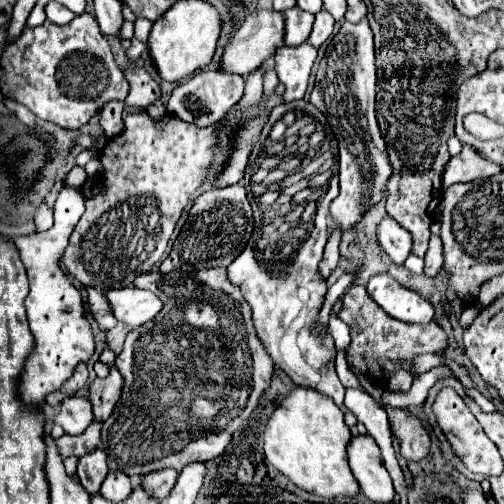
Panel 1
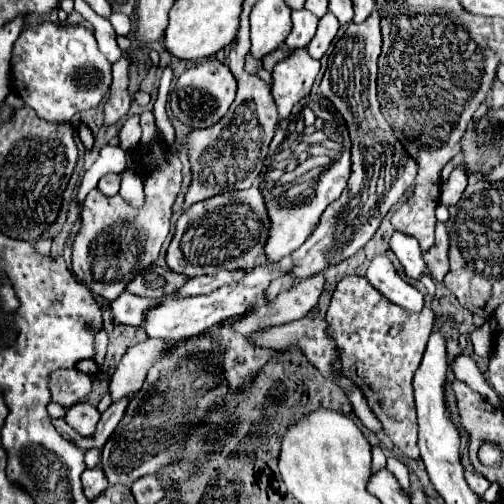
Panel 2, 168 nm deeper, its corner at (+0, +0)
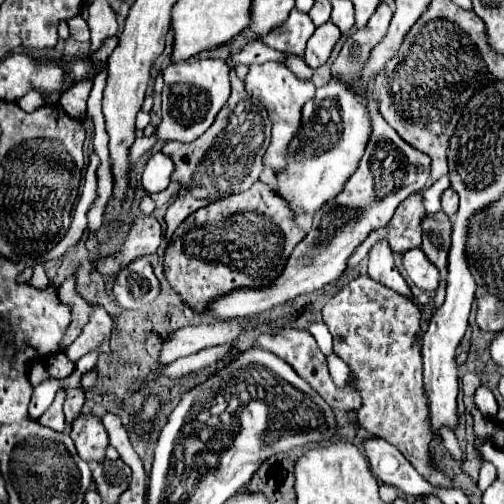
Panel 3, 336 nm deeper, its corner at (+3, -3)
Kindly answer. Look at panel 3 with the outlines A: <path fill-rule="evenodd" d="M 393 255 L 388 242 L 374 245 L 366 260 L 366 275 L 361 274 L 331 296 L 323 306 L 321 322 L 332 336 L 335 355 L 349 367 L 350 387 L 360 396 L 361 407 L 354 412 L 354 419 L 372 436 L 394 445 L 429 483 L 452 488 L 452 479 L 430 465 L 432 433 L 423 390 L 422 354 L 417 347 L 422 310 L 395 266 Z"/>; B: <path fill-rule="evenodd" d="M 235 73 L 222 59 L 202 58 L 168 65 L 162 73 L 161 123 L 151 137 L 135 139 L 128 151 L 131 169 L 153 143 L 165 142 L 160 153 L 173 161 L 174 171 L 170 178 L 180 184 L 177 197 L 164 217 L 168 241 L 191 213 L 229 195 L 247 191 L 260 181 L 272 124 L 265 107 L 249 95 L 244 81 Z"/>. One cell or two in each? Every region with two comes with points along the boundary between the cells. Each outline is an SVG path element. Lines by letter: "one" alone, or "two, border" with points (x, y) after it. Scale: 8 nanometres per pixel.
A: two, border (366, 275), (378, 283), (384, 284), (388, 288), (412, 298)
B: two, border (231, 69), (228, 74), (228, 98), (212, 124), (188, 142), (173, 139), (165, 142)

